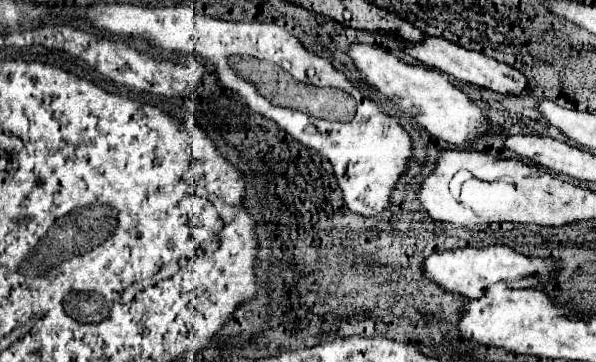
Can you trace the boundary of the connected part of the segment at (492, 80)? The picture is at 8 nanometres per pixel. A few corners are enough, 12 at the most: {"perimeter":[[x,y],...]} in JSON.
{"perimeter":[[425,37],[401,43],[423,65],[503,95],[529,95],[505,63]]}

